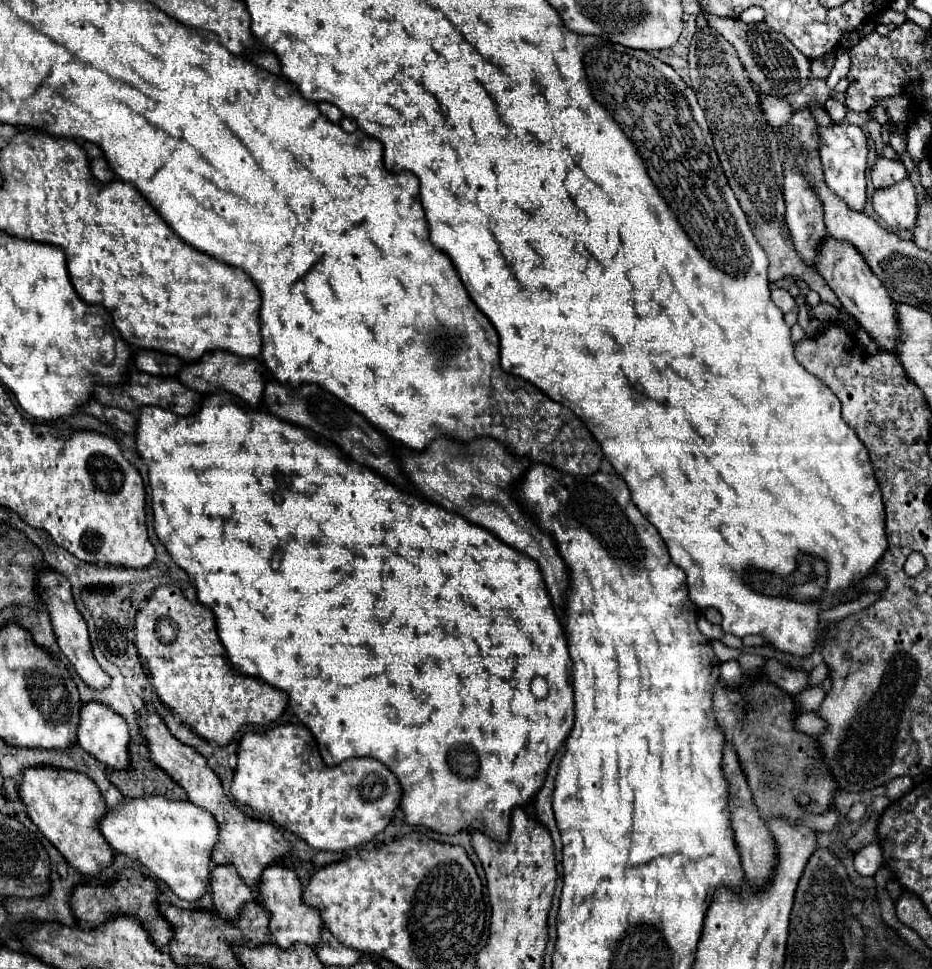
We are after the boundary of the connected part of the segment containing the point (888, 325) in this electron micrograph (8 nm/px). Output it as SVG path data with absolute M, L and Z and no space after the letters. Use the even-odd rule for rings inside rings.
M825 237L817 247L815 265L817 271L829 281L829 287L835 291L847 313L857 319L857 323L877 341L879 347L895 351L895 339L897 339L897 323L893 307L895 301L889 297L887 289L881 285L881 281L875 277L869 265L865 265L861 253L857 253L857 249L849 245L849 241L833 241L833 237Z

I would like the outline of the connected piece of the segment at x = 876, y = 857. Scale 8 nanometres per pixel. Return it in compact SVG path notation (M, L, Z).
M867 845L855 855L855 869L861 875L875 875L877 869L881 867L881 847L879 845Z

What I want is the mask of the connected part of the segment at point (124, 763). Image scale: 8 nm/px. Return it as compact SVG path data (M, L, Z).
M101 703L81 707L79 745L111 769L129 769L129 725Z

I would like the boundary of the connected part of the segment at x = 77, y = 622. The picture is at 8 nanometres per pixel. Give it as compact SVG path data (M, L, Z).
M43 573L39 577L39 589L41 589L41 597L43 597L45 605L47 605L47 611L51 615L51 623L53 623L53 631L57 635L57 643L59 643L61 651L65 653L65 657L69 659L69 663L75 667L79 677L91 689L105 689L105 687L109 687L111 677L101 669L101 665L93 657L91 643L89 643L89 633L87 633L87 623L85 623L85 619L81 617L81 613L75 607L75 601L71 597L69 581L63 575L57 575L57 573Z

